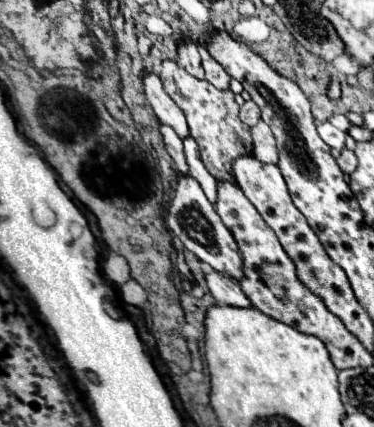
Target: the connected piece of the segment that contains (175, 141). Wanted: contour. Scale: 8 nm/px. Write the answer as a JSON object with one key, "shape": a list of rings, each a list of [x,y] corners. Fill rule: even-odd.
{"shape":[[[160,125],[160,131],[162,131],[162,137],[164,137],[164,145],[166,145],[166,151],[170,153],[170,157],[174,159],[176,163],[176,169],[182,173],[182,175],[190,175],[188,167],[186,167],[186,155],[182,151],[182,139],[166,125]]]}

